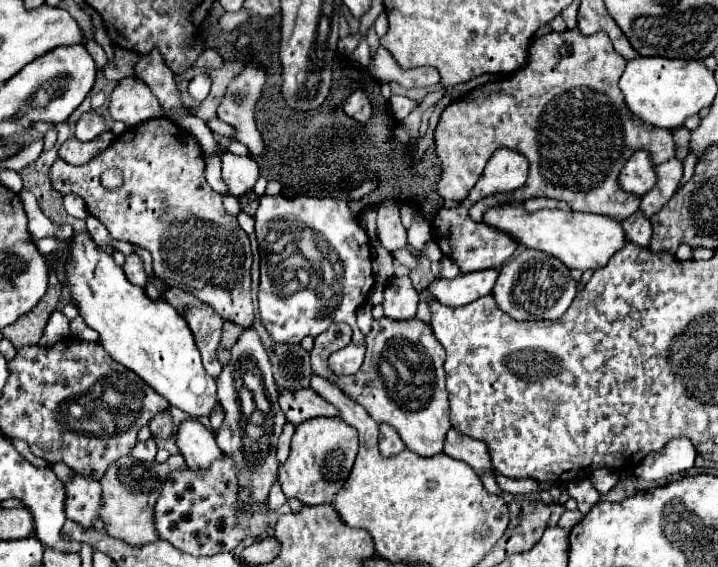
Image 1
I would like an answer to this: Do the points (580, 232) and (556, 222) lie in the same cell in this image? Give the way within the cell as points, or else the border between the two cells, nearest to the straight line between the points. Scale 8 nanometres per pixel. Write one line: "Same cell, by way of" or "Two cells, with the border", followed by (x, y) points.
Same cell, by way of (568, 228)

